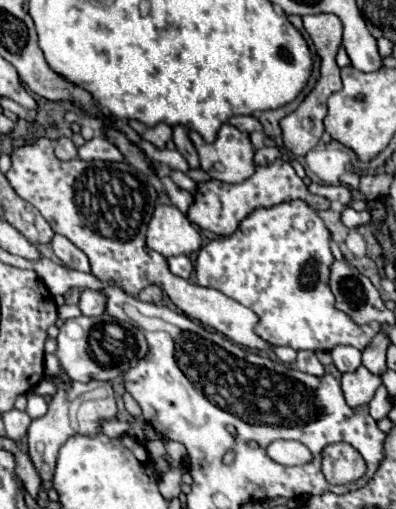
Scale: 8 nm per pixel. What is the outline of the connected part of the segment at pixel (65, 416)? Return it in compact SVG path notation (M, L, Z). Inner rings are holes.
M46 376L48 382L52 382L56 386L56 394L52 396L50 404L48 404L48 412L42 418L32 420L30 428L28 428L28 454L40 474L40 478L44 482L52 480L52 472L56 468L56 456L60 446L76 436L76 434L84 434L84 436L98 436L102 434L102 424L106 420L116 418L116 400L114 400L114 390L110 382L104 380L90 380L88 384L80 384L76 380L62 380L60 376Z

